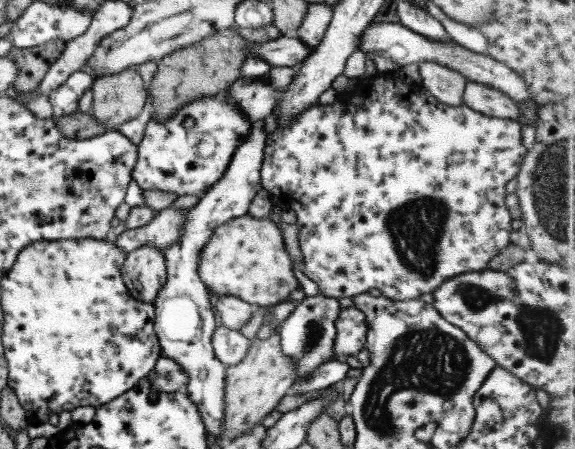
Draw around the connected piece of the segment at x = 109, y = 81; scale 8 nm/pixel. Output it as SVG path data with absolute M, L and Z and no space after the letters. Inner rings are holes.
M136 67L96 77L90 88L91 117L105 130L116 130L120 124L135 118L147 98Z

